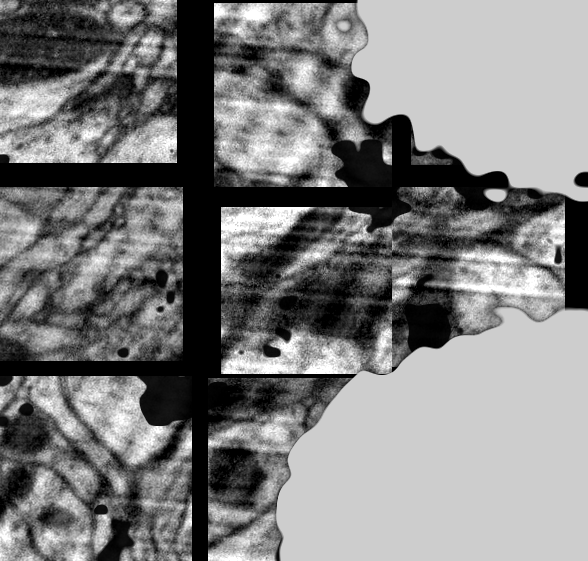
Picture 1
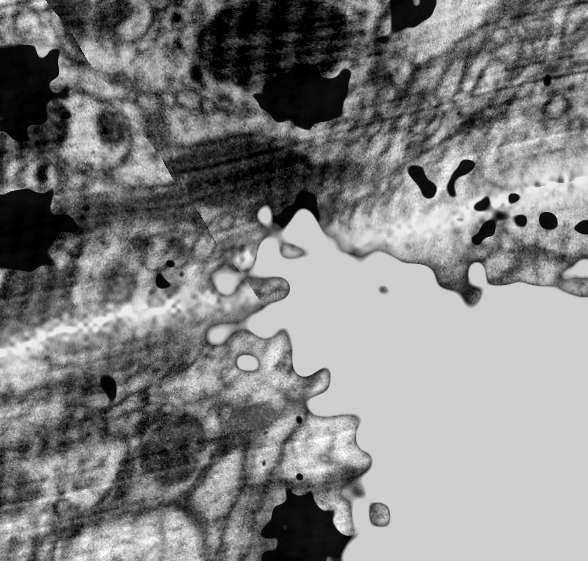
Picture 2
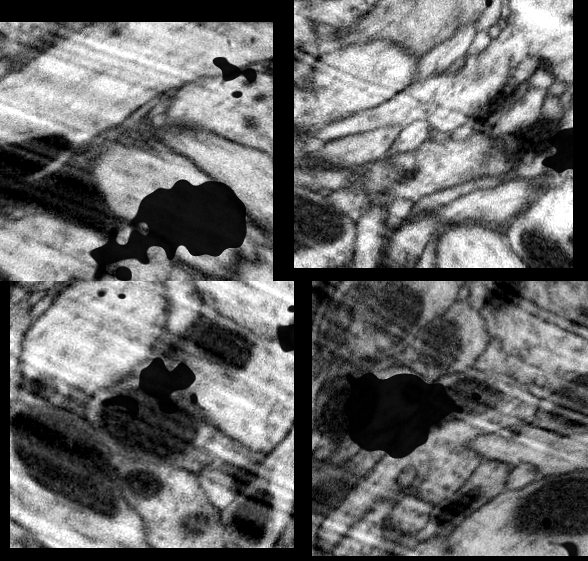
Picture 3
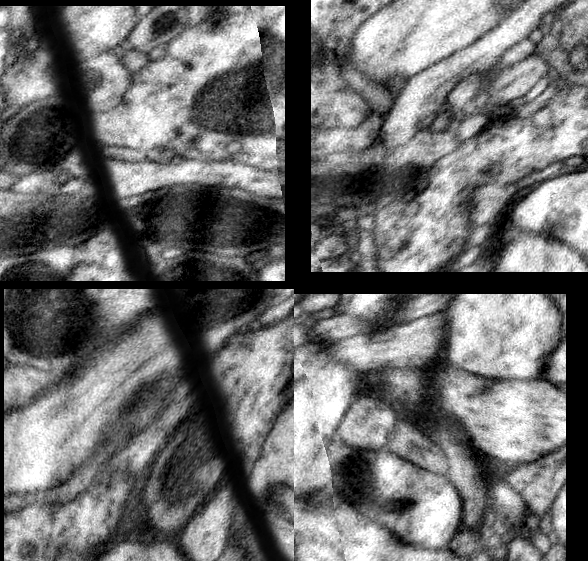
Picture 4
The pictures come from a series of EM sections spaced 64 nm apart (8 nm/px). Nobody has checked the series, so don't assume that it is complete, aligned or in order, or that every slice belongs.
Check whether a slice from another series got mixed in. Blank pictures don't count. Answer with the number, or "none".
none

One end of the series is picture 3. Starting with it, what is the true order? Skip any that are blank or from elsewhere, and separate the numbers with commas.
3, 1, 4, 2

